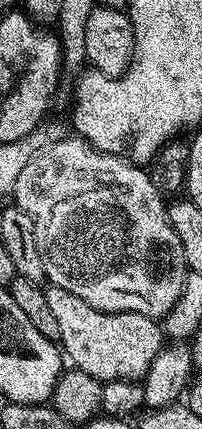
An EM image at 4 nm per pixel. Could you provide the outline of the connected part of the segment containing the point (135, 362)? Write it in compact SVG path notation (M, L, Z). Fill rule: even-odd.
M48 284L45 292L49 308L61 331L58 344L74 368L93 375L99 381L138 381L147 374L149 365L165 344L163 326L154 317L136 313L106 313L89 307L73 291Z

